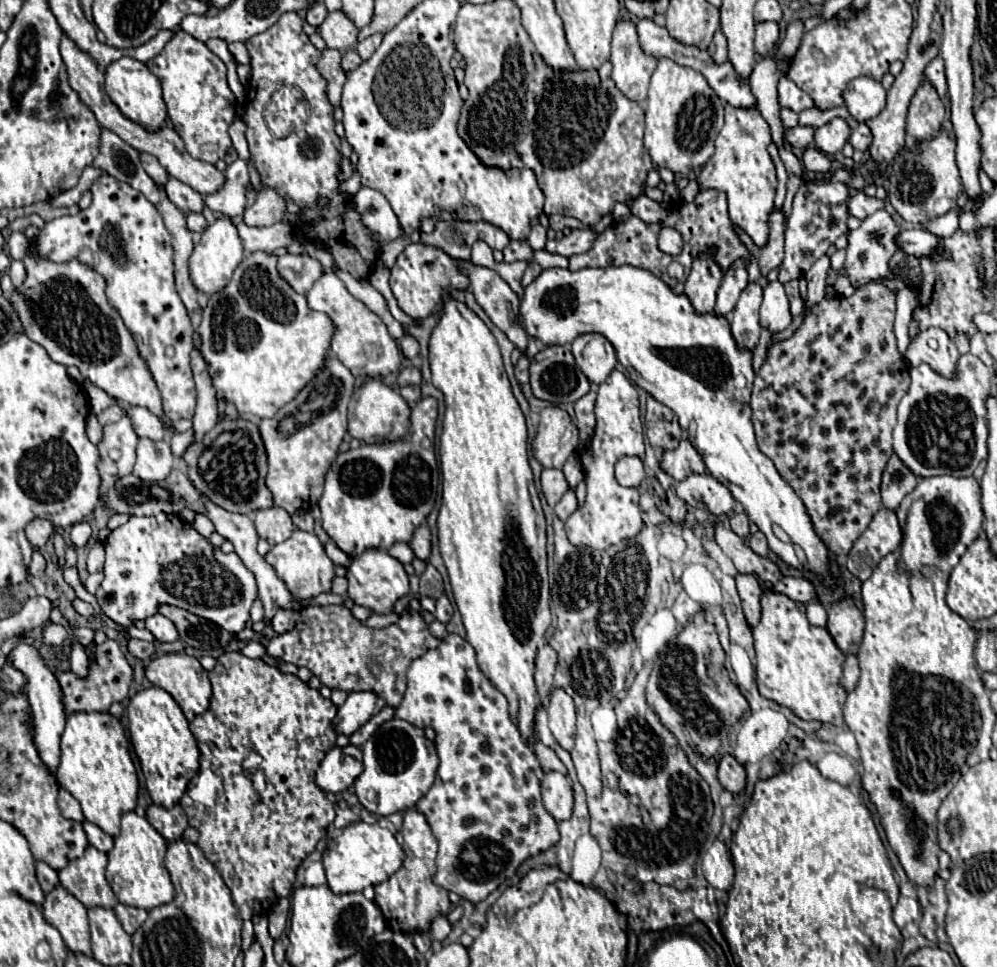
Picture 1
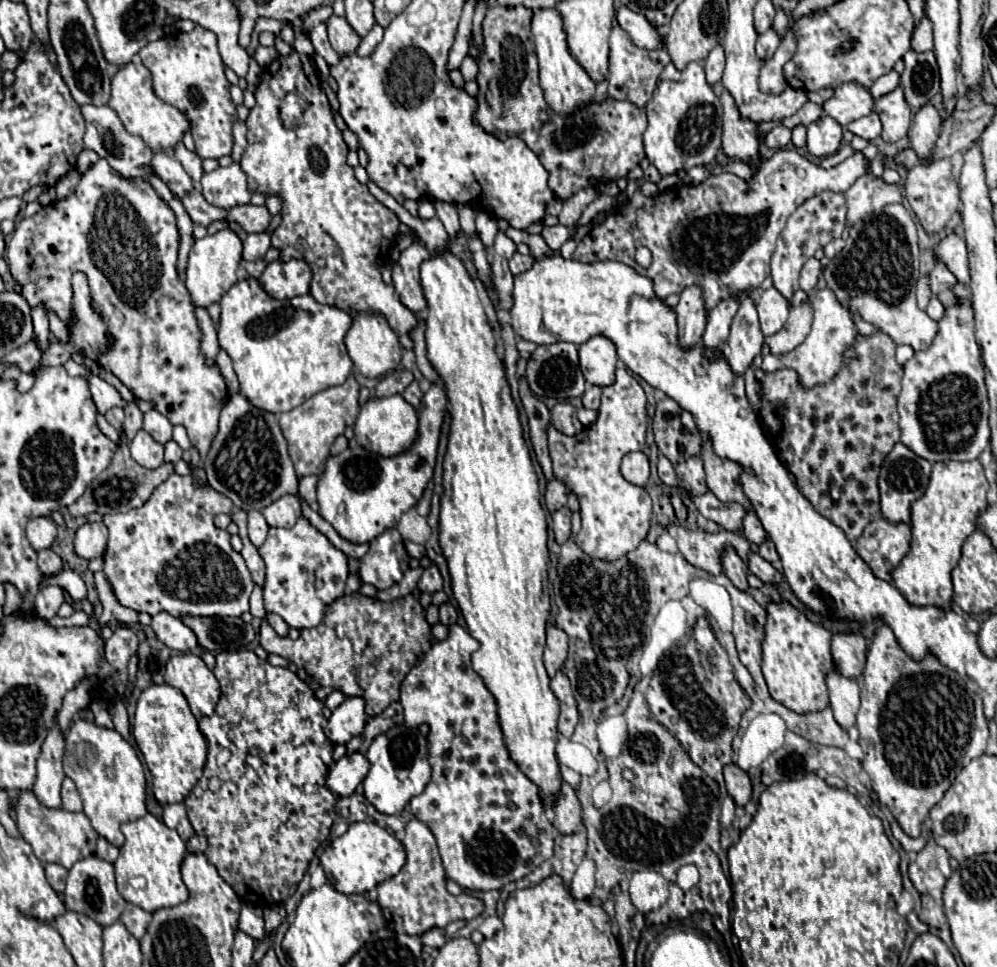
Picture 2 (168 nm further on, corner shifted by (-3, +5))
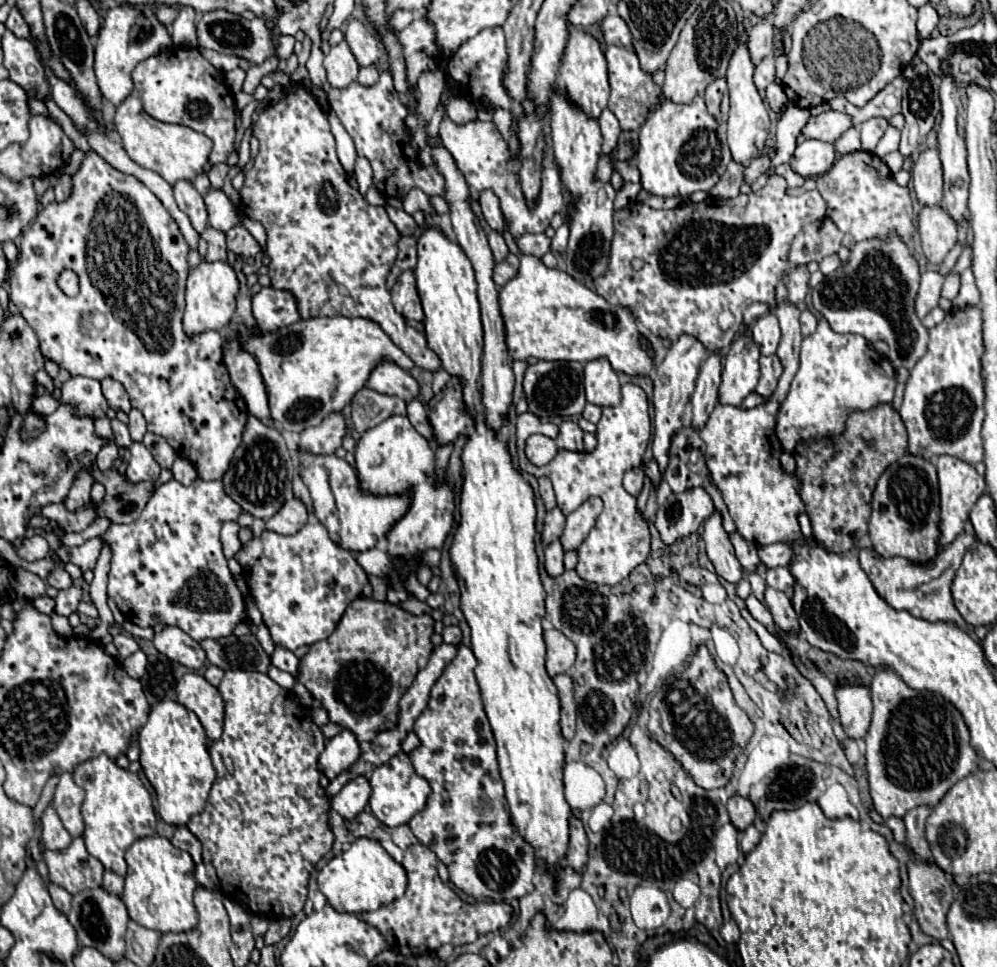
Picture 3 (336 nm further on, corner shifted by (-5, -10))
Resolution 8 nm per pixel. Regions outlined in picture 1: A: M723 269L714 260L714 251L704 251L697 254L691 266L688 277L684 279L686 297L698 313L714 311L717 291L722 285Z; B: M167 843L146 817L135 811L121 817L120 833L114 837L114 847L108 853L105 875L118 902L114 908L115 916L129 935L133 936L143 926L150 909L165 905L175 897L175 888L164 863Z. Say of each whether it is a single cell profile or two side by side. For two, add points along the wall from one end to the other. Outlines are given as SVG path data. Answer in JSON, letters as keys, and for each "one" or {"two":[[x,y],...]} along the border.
{"A":"one","B":{"two":[[118,902],[145,908],[148,911]]}}

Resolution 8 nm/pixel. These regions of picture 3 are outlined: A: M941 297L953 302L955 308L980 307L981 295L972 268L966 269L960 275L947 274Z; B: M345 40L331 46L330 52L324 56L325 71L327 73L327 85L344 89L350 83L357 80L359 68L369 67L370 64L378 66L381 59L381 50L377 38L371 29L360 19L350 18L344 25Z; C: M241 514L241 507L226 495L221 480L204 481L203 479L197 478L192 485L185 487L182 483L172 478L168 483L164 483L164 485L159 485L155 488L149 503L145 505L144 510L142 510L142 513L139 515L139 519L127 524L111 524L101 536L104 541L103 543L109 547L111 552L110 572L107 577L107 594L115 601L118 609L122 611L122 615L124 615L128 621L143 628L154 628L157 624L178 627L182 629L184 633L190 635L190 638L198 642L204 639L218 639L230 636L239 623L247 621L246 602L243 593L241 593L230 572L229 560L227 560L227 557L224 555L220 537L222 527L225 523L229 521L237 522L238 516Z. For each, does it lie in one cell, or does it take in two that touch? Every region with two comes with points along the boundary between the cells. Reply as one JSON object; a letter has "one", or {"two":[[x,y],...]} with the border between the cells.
{"A":{"two":[[959,275],[959,288],[953,302]]},"B":{"two":[[345,39],[351,53],[359,67]]},"C":"one"}

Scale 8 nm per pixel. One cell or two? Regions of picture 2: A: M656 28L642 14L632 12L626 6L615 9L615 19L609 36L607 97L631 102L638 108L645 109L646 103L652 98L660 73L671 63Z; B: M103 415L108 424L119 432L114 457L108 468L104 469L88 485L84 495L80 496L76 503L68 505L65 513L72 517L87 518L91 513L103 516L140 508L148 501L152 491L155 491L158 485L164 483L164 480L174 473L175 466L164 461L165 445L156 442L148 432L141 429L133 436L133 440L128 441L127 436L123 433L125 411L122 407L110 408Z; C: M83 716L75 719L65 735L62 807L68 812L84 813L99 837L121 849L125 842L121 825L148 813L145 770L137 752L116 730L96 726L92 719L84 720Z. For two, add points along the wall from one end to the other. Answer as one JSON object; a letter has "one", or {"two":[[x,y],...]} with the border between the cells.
{"A":{"two":[[614,22],[627,33],[627,36],[636,45],[647,49],[663,48]]},"B":{"two":[[130,441],[128,443],[129,453],[141,465],[152,468],[164,463]]},"C":{"two":[[65,777],[68,777],[77,789],[83,812]]}}

